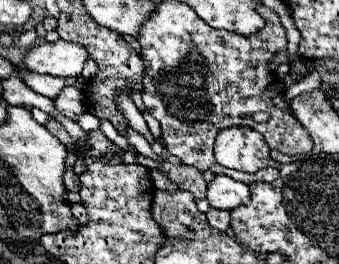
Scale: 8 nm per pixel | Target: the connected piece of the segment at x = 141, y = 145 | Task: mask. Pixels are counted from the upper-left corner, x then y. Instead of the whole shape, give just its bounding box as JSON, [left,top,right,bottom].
[126,127,165,162]

